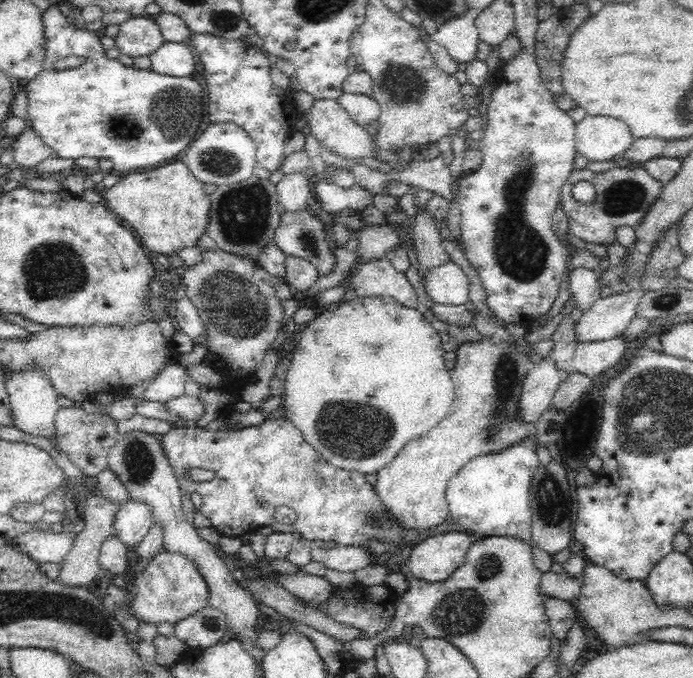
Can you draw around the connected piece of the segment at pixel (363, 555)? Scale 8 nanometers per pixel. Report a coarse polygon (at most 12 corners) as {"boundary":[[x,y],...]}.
{"boundary":[[314,540],[311,558],[326,569],[352,572],[375,560],[365,548]]}

